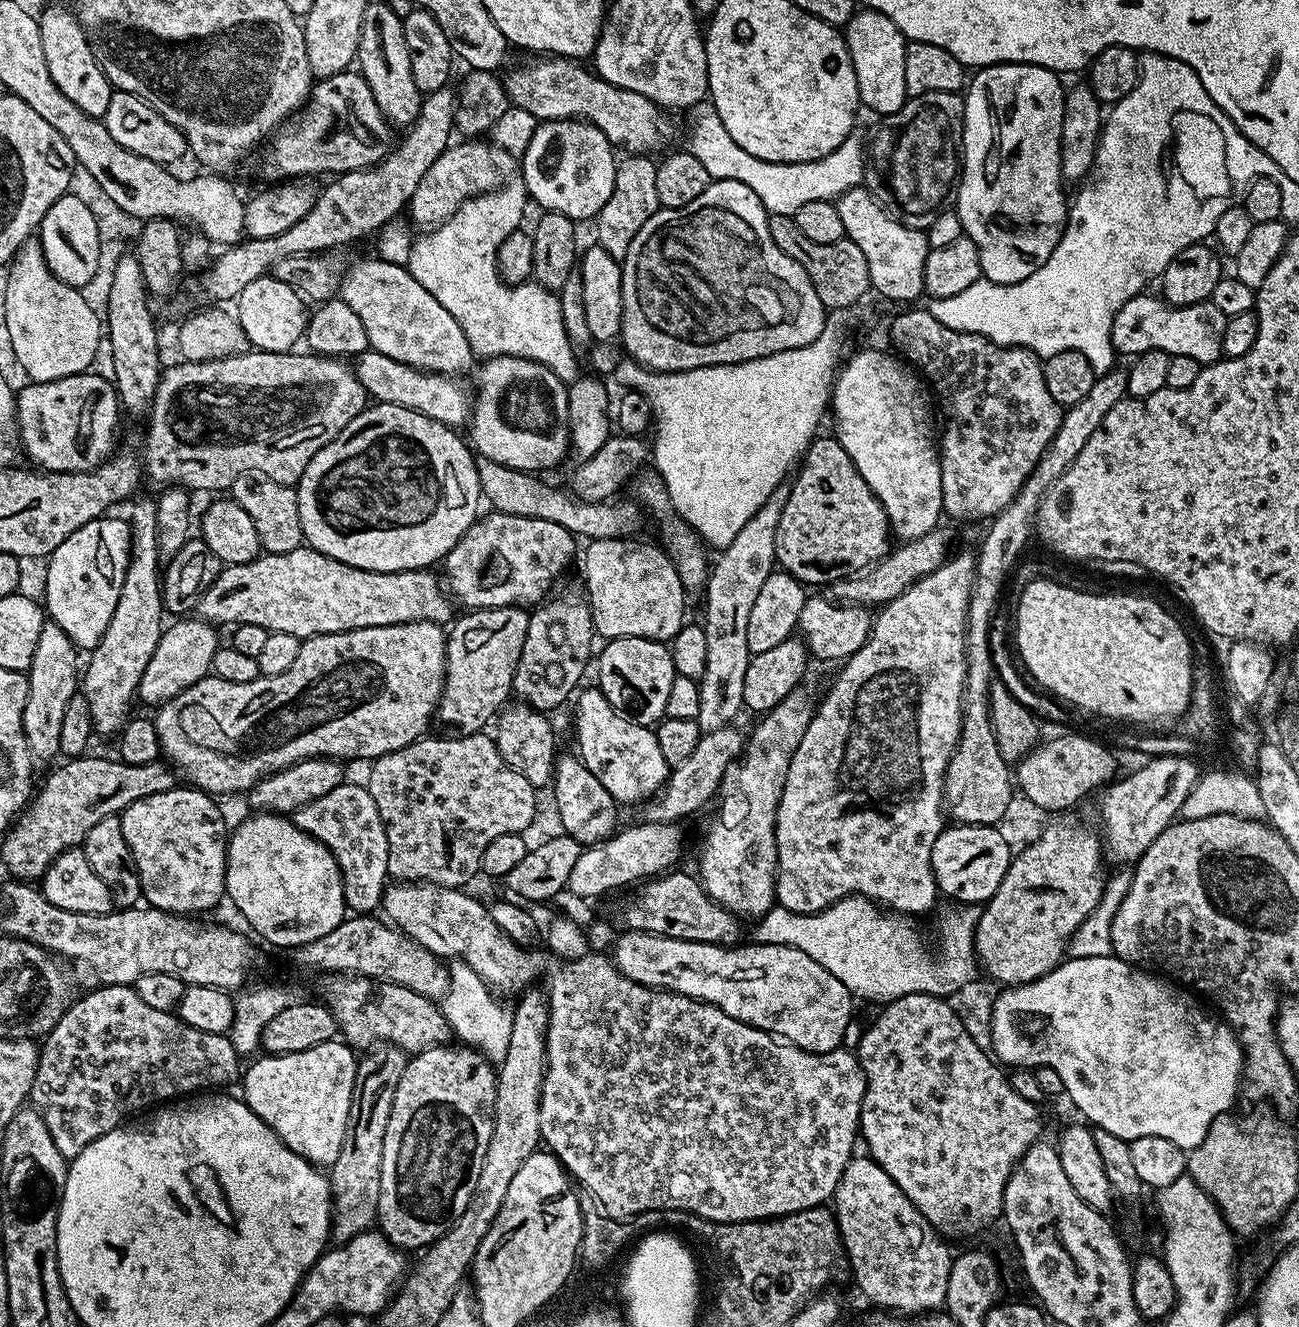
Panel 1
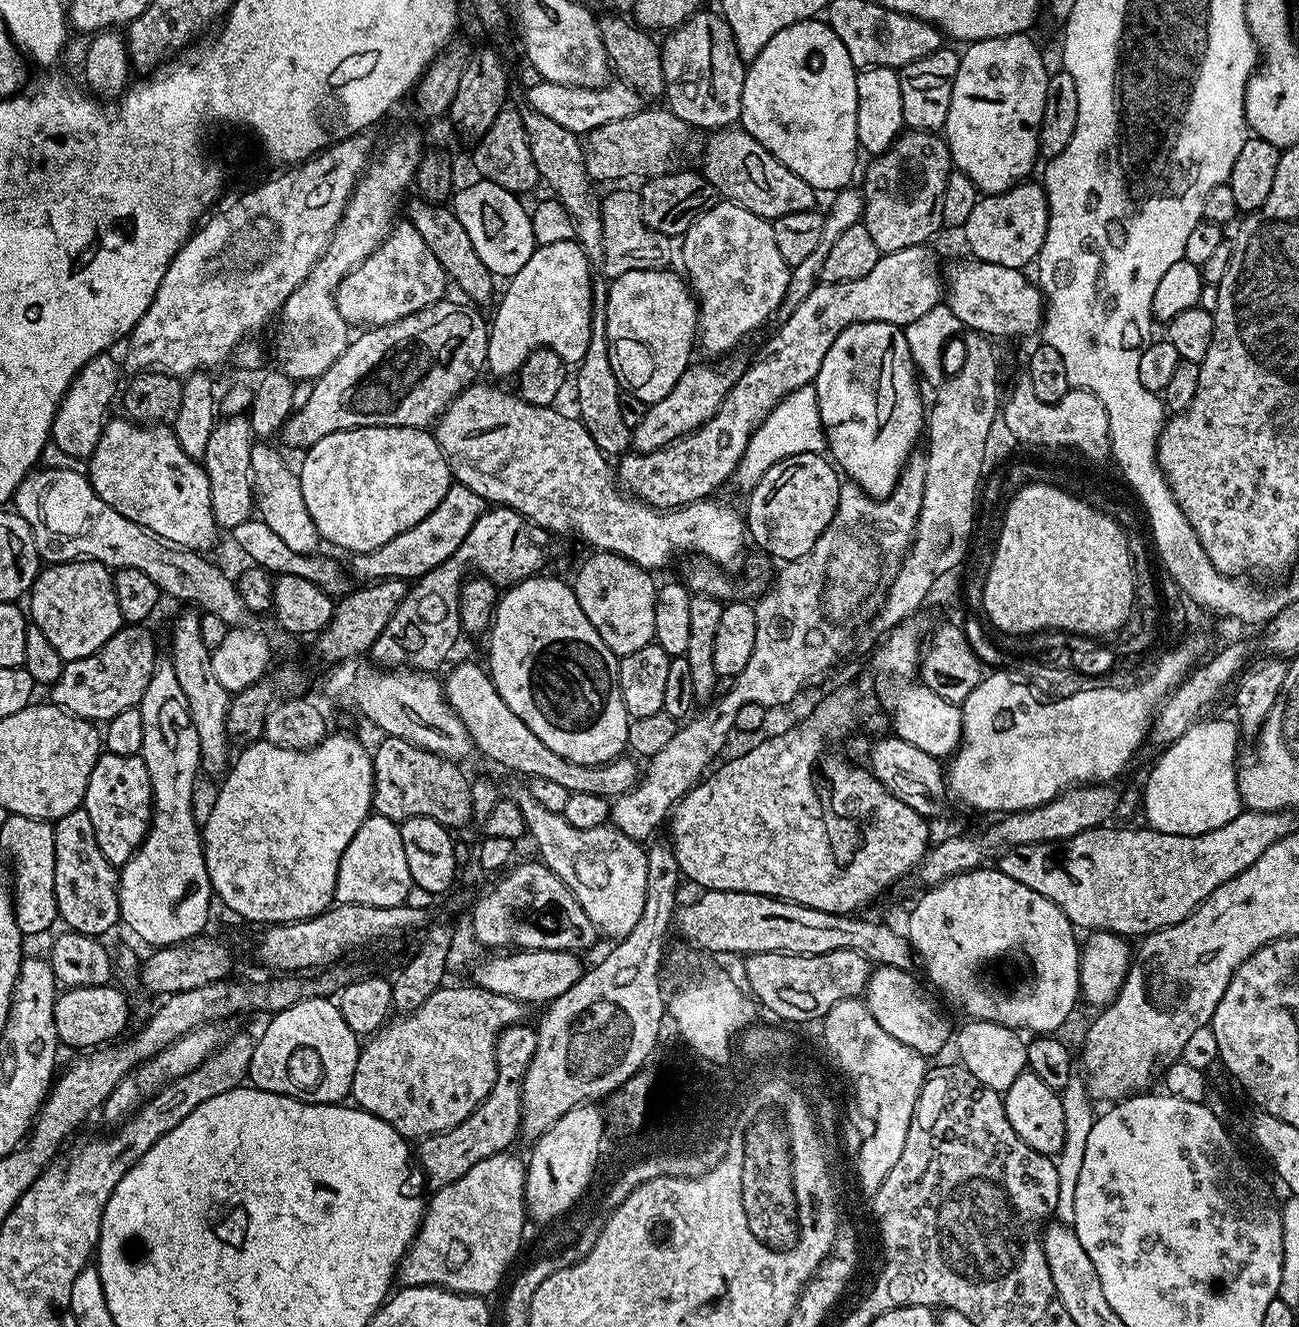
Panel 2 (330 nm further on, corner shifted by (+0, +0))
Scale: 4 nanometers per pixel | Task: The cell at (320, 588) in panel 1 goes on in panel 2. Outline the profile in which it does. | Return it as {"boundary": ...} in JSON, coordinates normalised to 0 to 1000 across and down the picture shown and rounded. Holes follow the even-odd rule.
{"boundary":[[[95,472],[72,493],[66,496],[52,498],[48,508],[38,517],[39,530],[51,534],[55,540],[72,544],[82,544],[88,541],[88,538],[94,538],[94,535],[100,535],[107,531],[109,523],[112,523],[112,517],[115,517],[115,511],[119,508],[122,495],[120,495],[120,482],[111,472]]]}

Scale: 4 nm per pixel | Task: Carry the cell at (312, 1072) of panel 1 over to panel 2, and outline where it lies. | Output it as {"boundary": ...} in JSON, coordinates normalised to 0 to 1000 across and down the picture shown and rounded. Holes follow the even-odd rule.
{"boundary":[[[242,751],[212,763],[207,769],[209,769],[204,773],[200,784],[199,781],[196,784],[197,791],[192,797],[191,814],[193,819],[222,826],[236,832],[260,832],[267,830],[279,787],[269,773],[266,773],[266,767],[263,767],[261,756],[256,752]]]}

